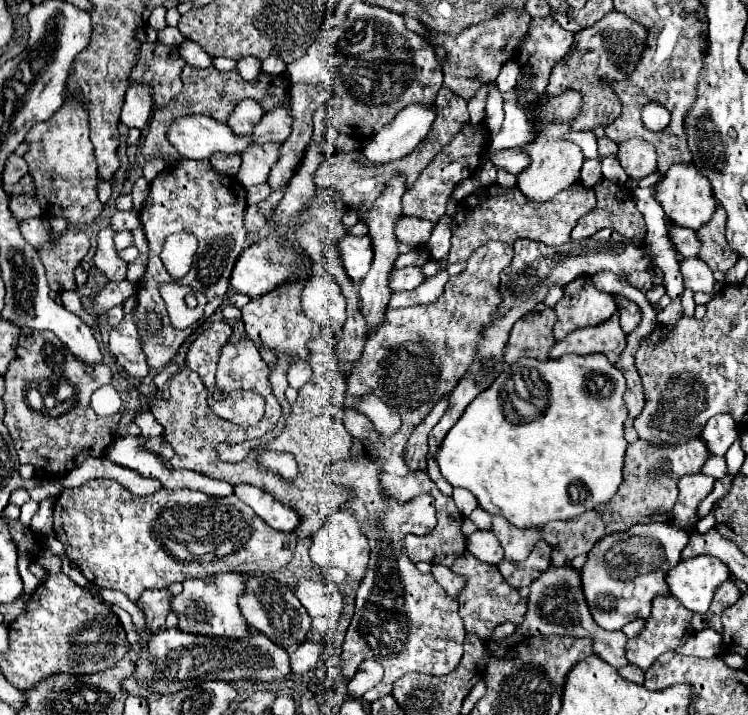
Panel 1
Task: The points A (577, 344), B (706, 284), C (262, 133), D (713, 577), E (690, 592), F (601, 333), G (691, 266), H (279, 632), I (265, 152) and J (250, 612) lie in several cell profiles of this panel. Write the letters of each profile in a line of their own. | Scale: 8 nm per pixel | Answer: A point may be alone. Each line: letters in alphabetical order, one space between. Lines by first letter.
A F
B G
C
D E
H J
I

